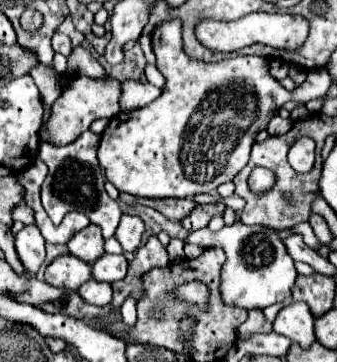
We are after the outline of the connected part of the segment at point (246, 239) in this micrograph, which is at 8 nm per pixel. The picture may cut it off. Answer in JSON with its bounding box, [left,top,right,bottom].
[184,221,296,309]

